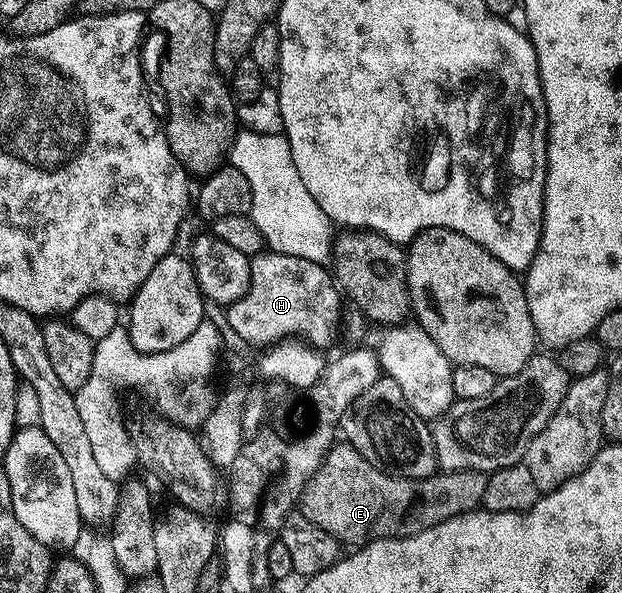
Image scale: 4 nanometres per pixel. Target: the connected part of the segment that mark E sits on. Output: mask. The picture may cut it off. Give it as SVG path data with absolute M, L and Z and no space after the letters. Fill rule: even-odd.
M338 442L322 457L322 464L310 477L300 497L300 511L320 530L328 530L332 538L343 545L361 546L372 540L393 540L396 536L415 536L432 526L440 526L440 522L448 522L448 518L456 518L465 512L473 512L484 498L484 486L487 473L484 472L444 472L439 471L423 480L405 480L384 472L345 442Z

